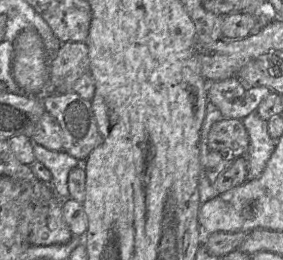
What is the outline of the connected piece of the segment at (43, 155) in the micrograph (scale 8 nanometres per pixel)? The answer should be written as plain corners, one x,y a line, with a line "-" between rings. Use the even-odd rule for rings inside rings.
35,142
32,145
36,161
45,165
52,174
51,185
56,195
62,200
69,198
68,174
81,165
81,161
64,151
52,151

